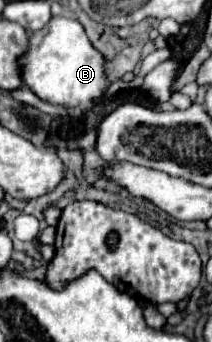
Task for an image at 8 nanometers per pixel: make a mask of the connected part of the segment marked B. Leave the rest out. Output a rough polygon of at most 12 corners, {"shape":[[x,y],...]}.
{"shape":[[77,19],[29,35],[23,83],[87,111],[111,85]]}

